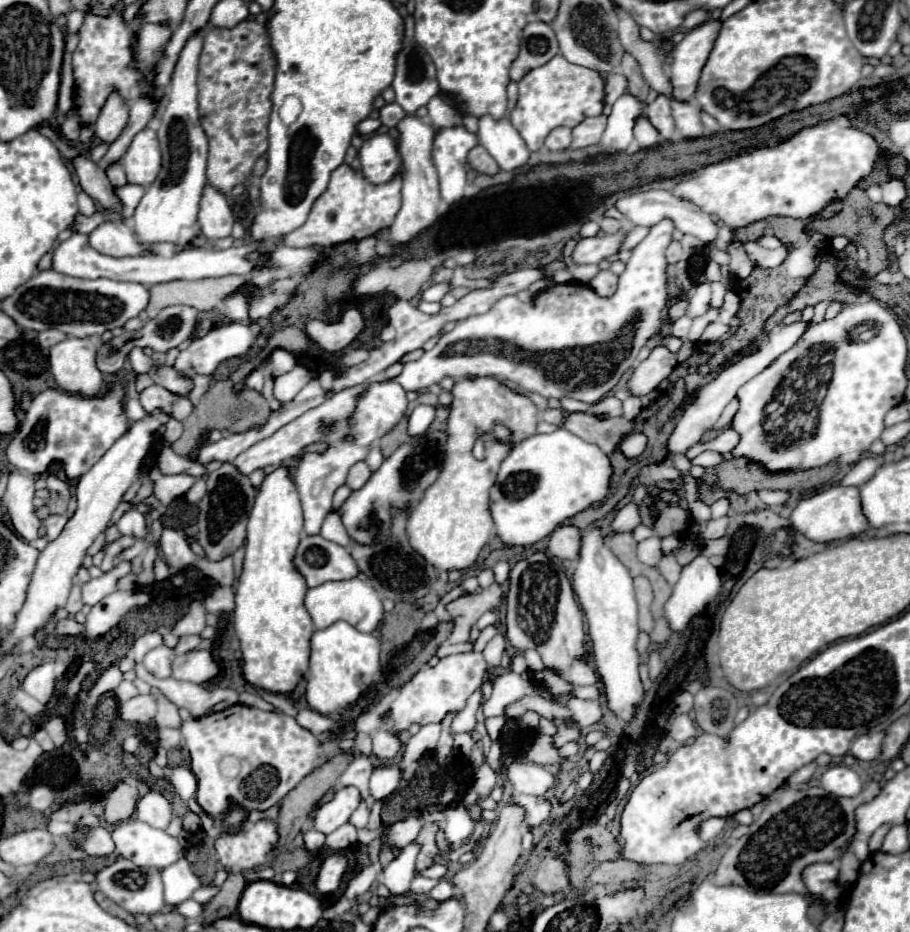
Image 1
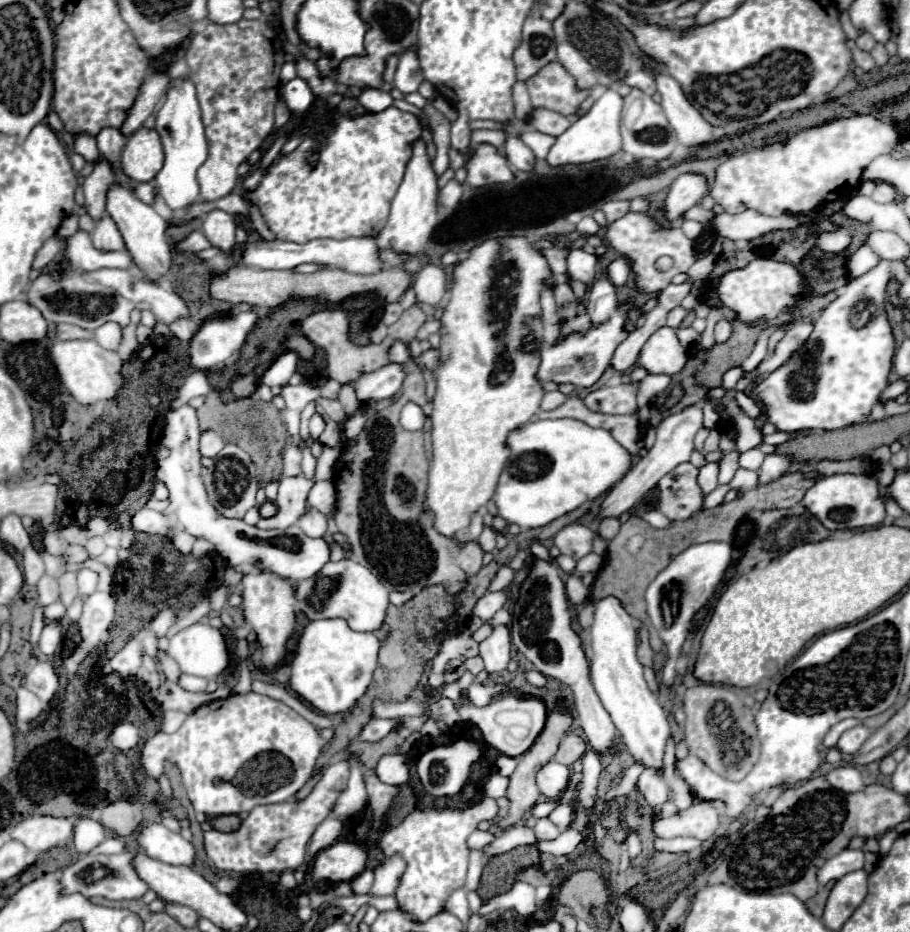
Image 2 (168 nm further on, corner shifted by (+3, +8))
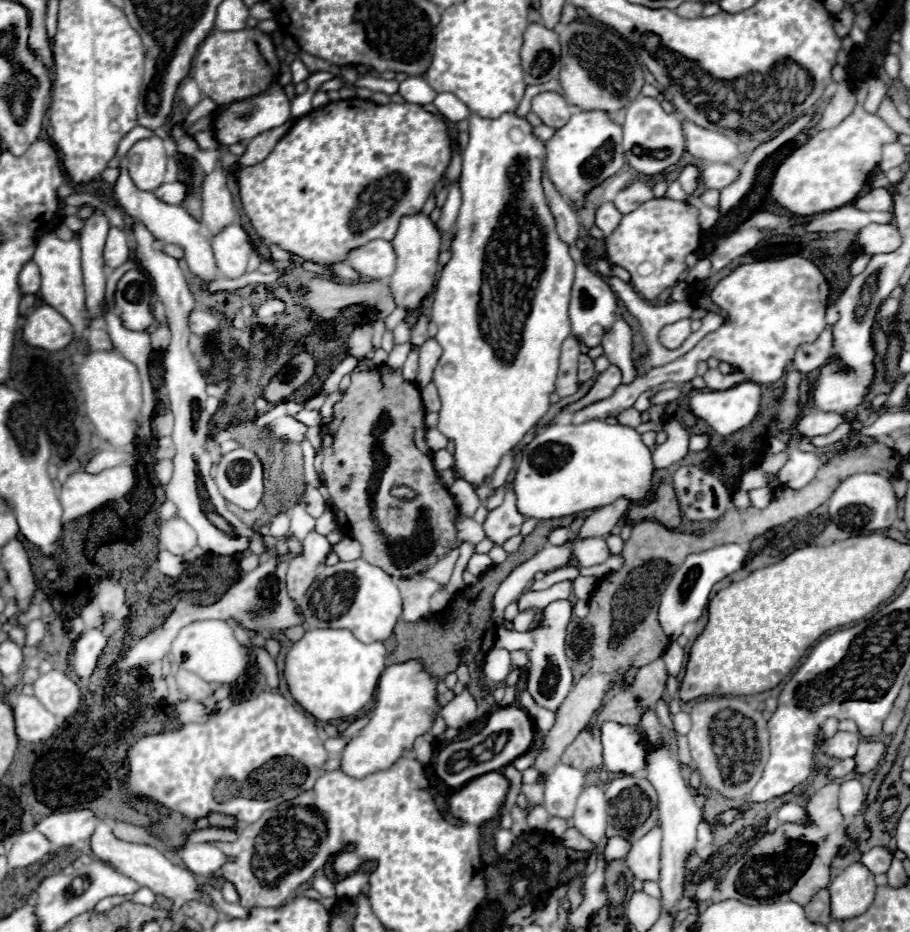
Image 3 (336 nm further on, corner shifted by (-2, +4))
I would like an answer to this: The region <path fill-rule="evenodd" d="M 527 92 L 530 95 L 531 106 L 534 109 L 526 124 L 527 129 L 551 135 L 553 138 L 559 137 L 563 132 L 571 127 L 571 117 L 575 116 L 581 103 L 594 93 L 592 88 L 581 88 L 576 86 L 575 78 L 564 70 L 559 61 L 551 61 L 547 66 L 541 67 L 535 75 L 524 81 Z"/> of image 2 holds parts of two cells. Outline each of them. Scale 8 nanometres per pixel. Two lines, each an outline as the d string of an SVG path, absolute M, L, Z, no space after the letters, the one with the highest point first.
M551 61L524 81L532 108L546 108L571 118L581 103L594 93L592 88L576 86L575 78L559 61Z
M535 108L526 124L527 129L551 135L553 138L559 137L567 131L572 124L571 118L565 117L555 111L546 108Z

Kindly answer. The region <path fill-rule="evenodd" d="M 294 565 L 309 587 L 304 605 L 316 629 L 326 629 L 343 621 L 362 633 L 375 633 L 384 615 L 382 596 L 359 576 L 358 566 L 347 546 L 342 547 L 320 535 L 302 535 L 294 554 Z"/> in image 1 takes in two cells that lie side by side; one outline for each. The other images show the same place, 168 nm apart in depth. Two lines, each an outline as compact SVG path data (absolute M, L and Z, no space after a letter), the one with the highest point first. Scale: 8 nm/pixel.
M320 535L301 536L301 541L294 554L294 565L306 580L306 586L309 588L318 587L326 581L340 581L359 576L358 566L354 558L351 558L349 548L328 541Z
M351 577L340 581L326 581L318 587L308 588L304 605L316 629L326 629L343 621L362 633L375 633L384 615L382 596L368 584L364 577Z

